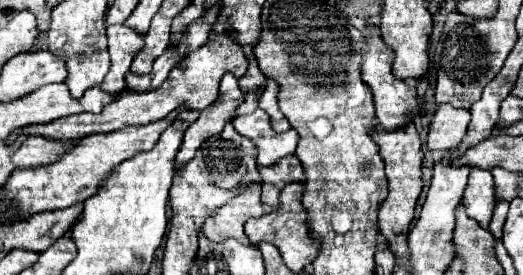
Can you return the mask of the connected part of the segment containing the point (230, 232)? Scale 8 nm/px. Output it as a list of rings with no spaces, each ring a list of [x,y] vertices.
[[[250,182],[232,200],[218,206],[216,212],[208,216],[202,228],[212,242],[236,238],[242,244],[250,244],[244,234],[244,222],[252,216],[258,218],[262,214],[264,214],[264,208],[260,202],[260,182]]]

